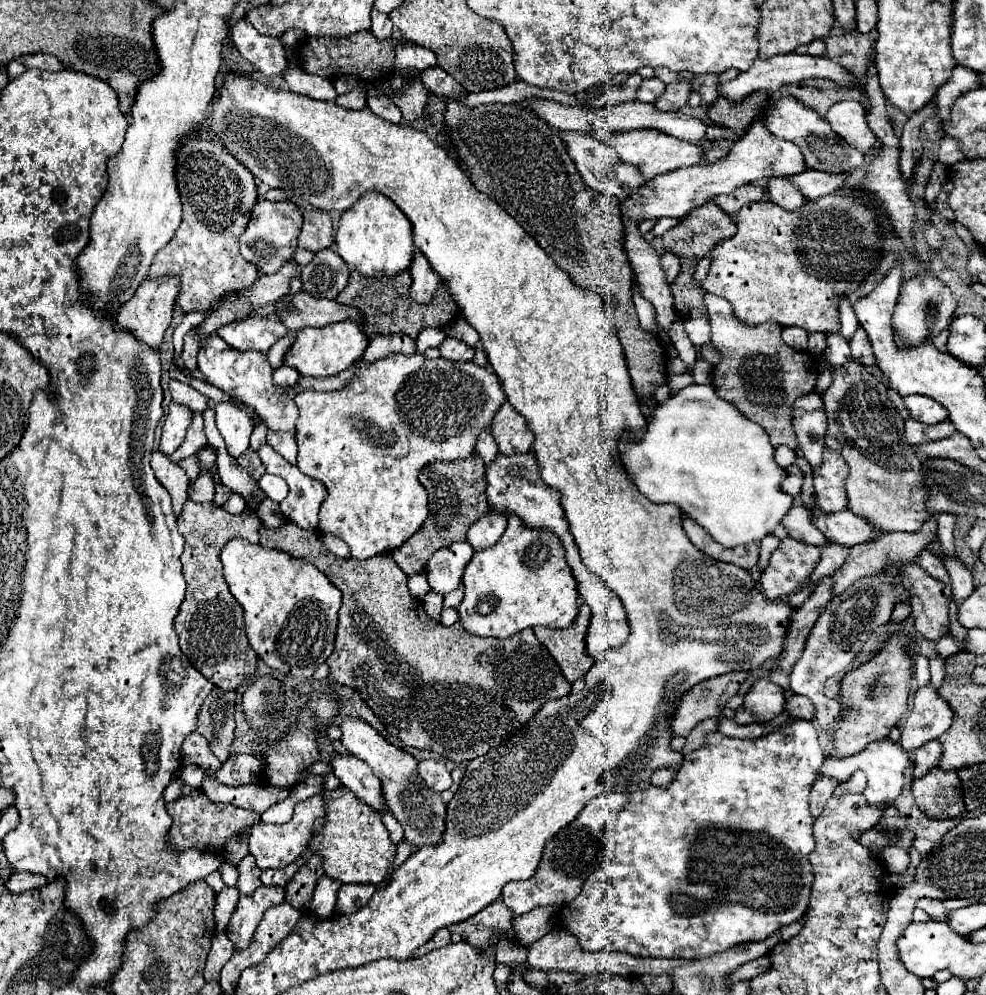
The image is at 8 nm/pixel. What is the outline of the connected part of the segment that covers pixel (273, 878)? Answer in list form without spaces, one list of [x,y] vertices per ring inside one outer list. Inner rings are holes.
[[[299,857],[295,863],[287,865],[287,867],[281,867],[281,869],[265,869],[263,871],[263,877],[261,877],[261,883],[285,887],[287,881],[301,869],[301,865],[305,865],[305,859],[303,857]]]

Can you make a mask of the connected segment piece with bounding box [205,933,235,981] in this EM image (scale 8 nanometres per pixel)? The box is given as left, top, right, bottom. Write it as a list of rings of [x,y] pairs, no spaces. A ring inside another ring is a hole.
[[[215,933],[213,937],[213,945],[207,957],[207,965],[205,965],[205,979],[219,979],[219,971],[221,967],[231,959],[231,955],[235,953],[233,943],[227,939],[225,933]]]

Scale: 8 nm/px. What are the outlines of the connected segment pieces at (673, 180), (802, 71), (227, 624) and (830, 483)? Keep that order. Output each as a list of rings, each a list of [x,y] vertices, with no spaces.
[[[759,119],[755,125],[733,143],[731,151],[711,163],[699,163],[695,167],[681,167],[679,171],[671,171],[667,175],[659,175],[645,183],[631,199],[625,199],[621,203],[621,217],[627,221],[647,221],[647,219],[661,219],[661,217],[685,217],[695,207],[701,207],[709,199],[715,199],[721,193],[731,193],[737,187],[761,181],[767,177],[785,177],[805,171],[805,159],[797,145],[791,145],[789,141],[783,141],[767,131],[765,121]]]
[[[787,53],[787,55],[775,55],[775,57],[769,59],[769,61],[755,59],[755,63],[751,65],[749,71],[739,73],[733,81],[719,83],[719,85],[717,85],[717,91],[719,91],[719,97],[729,99],[731,103],[741,103],[747,95],[751,95],[751,91],[777,91],[777,89],[781,89],[783,85],[793,85],[793,83],[805,81],[805,79],[811,79],[811,77],[825,77],[825,79],[831,79],[831,81],[835,81],[835,83],[839,83],[839,85],[845,85],[845,87],[857,85],[855,79],[853,79],[853,75],[847,73],[847,69],[843,69],[843,67],[837,65],[837,63],[833,63],[833,61],[827,59],[825,55],[813,57],[813,55]]]
[[[187,499],[183,503],[183,515],[177,517],[179,533],[185,537],[185,549],[181,555],[183,575],[187,581],[187,595],[175,617],[175,631],[179,637],[181,651],[193,663],[205,679],[223,691],[235,691],[249,675],[255,673],[257,655],[247,643],[247,633],[243,625],[243,607],[231,595],[225,577],[221,573],[219,551],[233,539],[243,537],[251,543],[259,543],[261,521],[251,509],[241,515],[231,515],[223,507],[211,503],[195,503]]]
[[[825,449],[823,465],[813,471],[813,479],[815,479],[817,505],[825,513],[839,513],[847,509],[847,493],[845,493],[847,463],[843,455]]]

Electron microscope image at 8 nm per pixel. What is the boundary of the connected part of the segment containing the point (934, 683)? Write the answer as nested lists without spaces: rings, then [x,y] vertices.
[[[935,657],[935,659],[931,659],[929,663],[931,663],[931,687],[939,689],[939,683],[941,683],[943,677],[945,677],[945,667],[943,667],[945,661],[943,661],[941,657]]]

